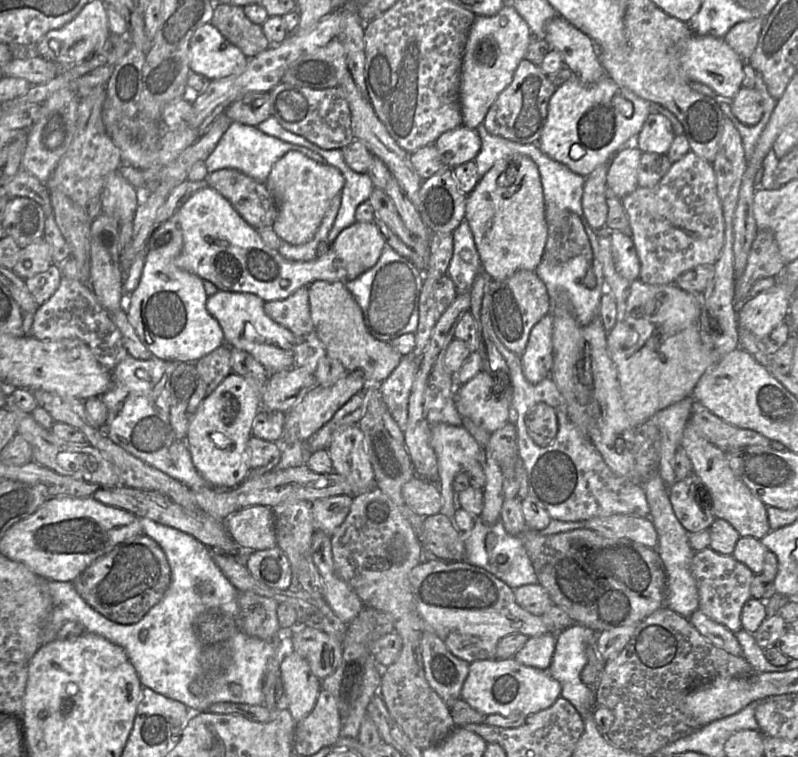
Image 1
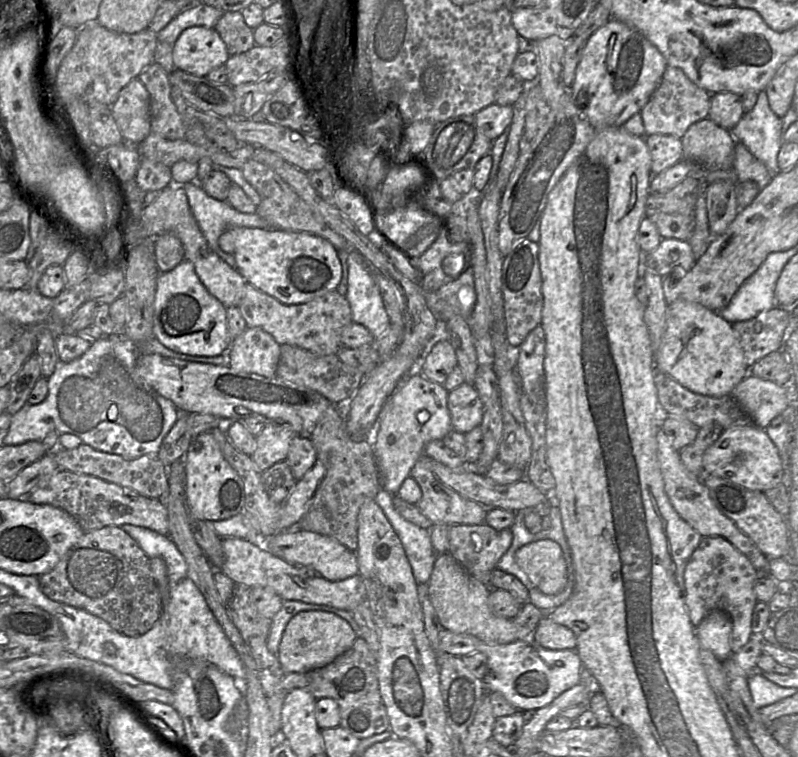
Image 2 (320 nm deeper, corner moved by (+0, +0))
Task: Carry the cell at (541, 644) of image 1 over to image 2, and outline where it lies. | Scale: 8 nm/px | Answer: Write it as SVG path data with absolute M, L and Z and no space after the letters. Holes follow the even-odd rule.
M546 615L537 625L533 638L539 645L550 650L574 650L577 647L574 632L568 627L554 622Z

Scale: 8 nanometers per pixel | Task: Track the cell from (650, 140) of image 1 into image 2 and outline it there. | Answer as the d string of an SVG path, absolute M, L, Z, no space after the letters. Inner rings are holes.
M653 134L645 136L645 141L650 152L653 175L659 174L683 159L683 146L680 138Z

